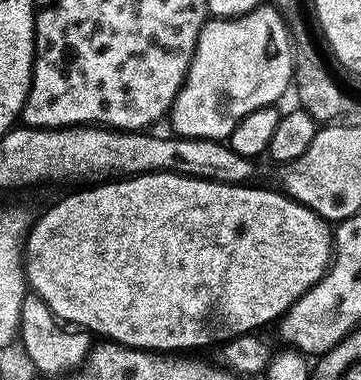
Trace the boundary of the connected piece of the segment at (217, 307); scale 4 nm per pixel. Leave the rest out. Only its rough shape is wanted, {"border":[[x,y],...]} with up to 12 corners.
{"border":[[142,173],[37,217],[32,292],[162,355],[333,264],[284,192]]}

